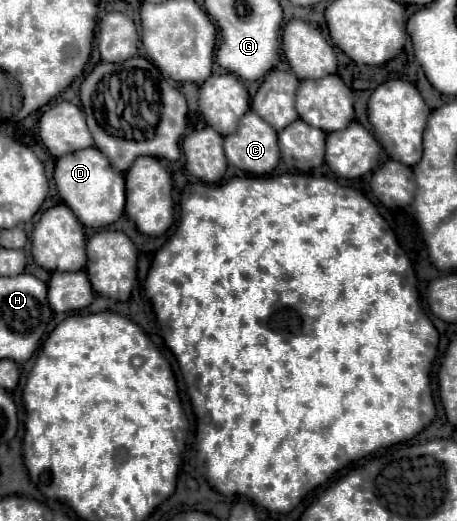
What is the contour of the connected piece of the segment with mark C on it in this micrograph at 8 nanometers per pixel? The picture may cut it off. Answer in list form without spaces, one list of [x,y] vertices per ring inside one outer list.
[[[249,111],[237,133],[225,137],[225,155],[229,165],[259,177],[269,175],[279,163],[277,131],[255,111]]]

